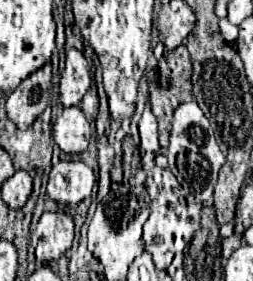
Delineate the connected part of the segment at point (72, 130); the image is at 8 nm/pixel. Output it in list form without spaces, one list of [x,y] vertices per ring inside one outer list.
[[[78,106],[64,108],[54,122],[52,136],[60,150],[64,150],[66,154],[80,154],[88,148],[90,122]]]

